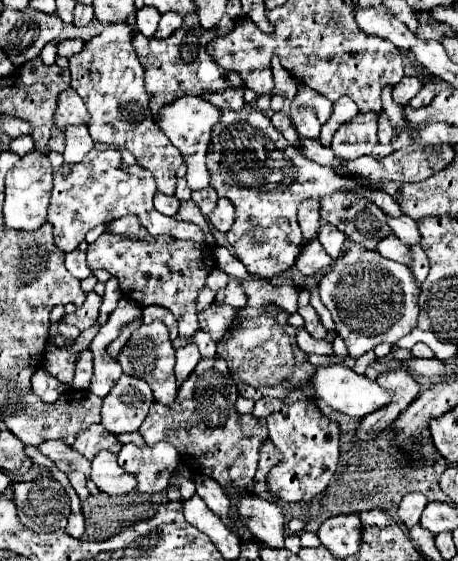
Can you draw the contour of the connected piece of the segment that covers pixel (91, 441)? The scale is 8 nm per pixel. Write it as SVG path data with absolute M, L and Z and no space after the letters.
M95 423L91 427L87 427L83 433L77 435L75 443L73 443L73 449L77 453L81 453L83 457L91 459L95 453L107 449L111 453L117 453L121 449L121 443L117 441L115 435L107 433L107 429L103 429L101 423Z

